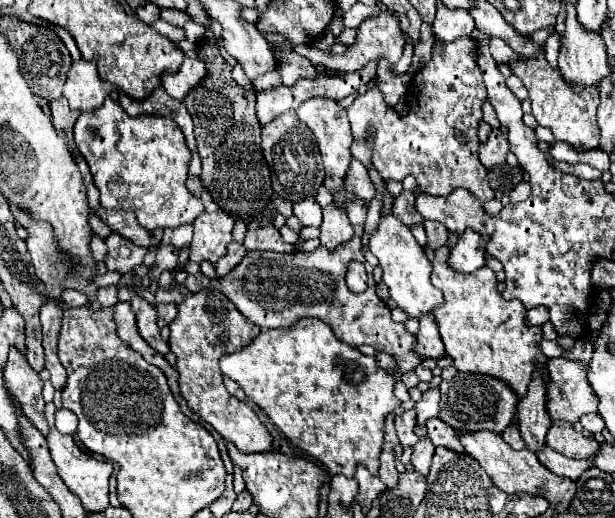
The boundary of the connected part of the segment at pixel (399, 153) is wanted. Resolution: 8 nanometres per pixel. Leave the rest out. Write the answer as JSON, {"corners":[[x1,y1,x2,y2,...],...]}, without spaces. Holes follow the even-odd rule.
{"corners":[[461,36,459,40,451,44,439,44,439,40,435,40,431,60,426,62,415,75,411,88,415,98,409,98,407,114,399,114,397,110,390,108,378,88,368,89,363,96,357,96,355,102,349,106,349,122,351,122,353,138,371,140,373,144,371,162,377,168,377,172,385,180,403,180,407,174,413,174,417,178,419,192,427,192,433,196,449,196,455,188,465,188,471,194,475,194,479,202,493,200,493,188,489,186,489,180,487,180,487,168,479,164,481,142,479,142,477,130,479,130,479,122,483,120,481,104,487,92,481,80,477,50,471,36],[369,128,373,128,375,134,369,134]]}

